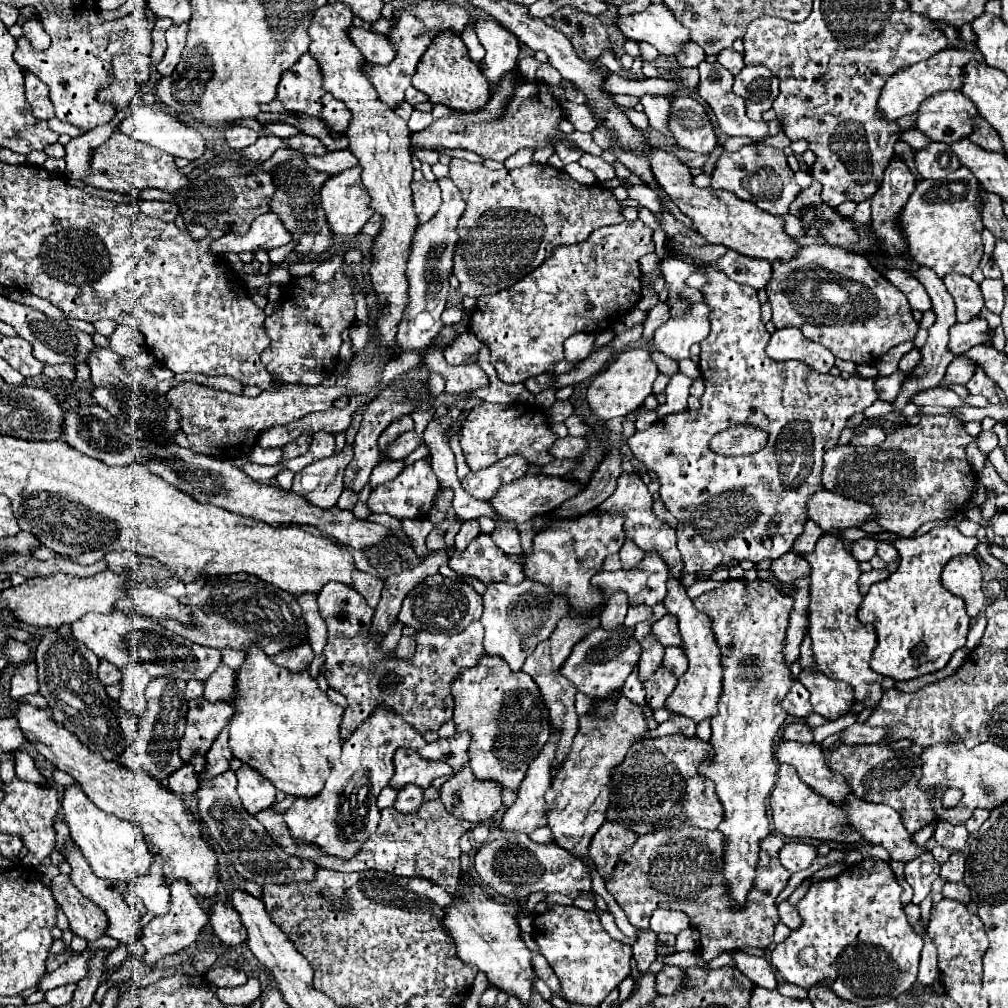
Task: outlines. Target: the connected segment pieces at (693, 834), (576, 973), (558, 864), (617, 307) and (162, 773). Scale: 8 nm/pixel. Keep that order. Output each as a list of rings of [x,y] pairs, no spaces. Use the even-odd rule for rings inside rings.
[[[691,825],[641,835],[637,843],[621,855],[613,871],[613,881],[607,881],[607,891],[625,911],[629,923],[639,931],[649,929],[649,917],[655,909],[677,909],[687,913],[691,927],[701,933],[701,959],[709,963],[717,955],[743,945],[769,947],[773,943],[773,931],[779,923],[775,899],[791,877],[779,861],[783,845],[785,841],[777,835],[767,835],[761,841],[757,877],[745,911],[729,911],[729,899],[725,899],[725,877],[721,875],[725,839],[721,839],[719,831]]]
[[[549,905],[545,913],[535,915],[533,937],[541,949],[541,955],[559,977],[569,1003],[601,1005],[603,999],[631,973],[631,947],[613,941],[603,929],[597,913],[583,911],[573,905]]]
[[[513,833],[509,835],[509,839],[501,837],[485,843],[475,855],[475,871],[483,883],[513,901],[525,901],[535,891],[563,893],[571,897],[579,897],[579,893],[591,891],[589,865],[585,865],[581,859],[575,859],[559,845],[539,845],[531,841],[525,833]]]
[[[639,219],[601,227],[587,241],[563,245],[533,275],[495,295],[477,299],[469,331],[491,351],[491,365],[503,383],[523,383],[563,359],[563,341],[573,333],[601,333],[619,323],[641,299],[639,259],[655,251],[653,231]]]
[[[155,677],[149,681],[145,689],[147,709],[143,711],[137,723],[137,733],[133,737],[133,743],[121,755],[121,765],[133,771],[145,771],[161,783],[173,771],[185,765],[185,761],[177,755],[177,743],[185,733],[185,715],[189,711],[185,699],[185,683],[187,683],[185,679],[177,679],[177,677]]]

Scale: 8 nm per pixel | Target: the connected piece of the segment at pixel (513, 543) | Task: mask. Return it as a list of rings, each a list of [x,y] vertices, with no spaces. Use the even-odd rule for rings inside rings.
[[[497,527],[491,533],[491,539],[497,543],[497,547],[505,553],[505,555],[521,555],[523,547],[521,547],[521,539],[519,539],[519,531],[511,529],[511,527]]]

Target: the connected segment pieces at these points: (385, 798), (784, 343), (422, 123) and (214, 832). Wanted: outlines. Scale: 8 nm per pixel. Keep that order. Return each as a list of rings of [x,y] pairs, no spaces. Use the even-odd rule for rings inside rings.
[[[385,787],[385,789],[381,791],[379,799],[377,799],[377,807],[379,807],[379,809],[391,807],[391,805],[395,803],[395,799],[397,799],[397,791],[395,791],[395,789],[391,789],[391,787]]]
[[[797,327],[777,329],[767,345],[767,355],[775,361],[801,361],[813,367],[817,373],[829,373],[835,361],[829,349],[807,339],[801,331],[797,331]]]
[[[413,111],[411,119],[409,119],[409,129],[413,133],[423,131],[425,127],[429,127],[429,123],[433,123],[433,115],[431,113],[423,113],[423,111]]]
[[[229,769],[217,779],[211,779],[205,787],[199,789],[197,793],[197,807],[203,823],[209,829],[209,837],[223,849],[235,871],[245,877],[247,881],[255,881],[259,885],[283,885],[283,883],[295,883],[295,881],[313,881],[317,865],[307,859],[291,857],[287,855],[265,831],[265,841],[253,841],[257,835],[263,833],[263,825],[249,815],[243,805],[239,795],[235,793],[235,773]],[[247,839],[247,841],[245,841]]]

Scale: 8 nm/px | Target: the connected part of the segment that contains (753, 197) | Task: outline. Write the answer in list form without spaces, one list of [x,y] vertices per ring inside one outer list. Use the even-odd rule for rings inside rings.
[[[751,143],[741,147],[737,153],[723,151],[717,161],[717,167],[711,175],[711,189],[723,189],[735,193],[743,201],[755,203],[759,209],[771,215],[785,215],[793,199],[799,195],[801,187],[795,183],[793,171],[787,165],[785,153],[781,149],[765,147],[759,143]]]

